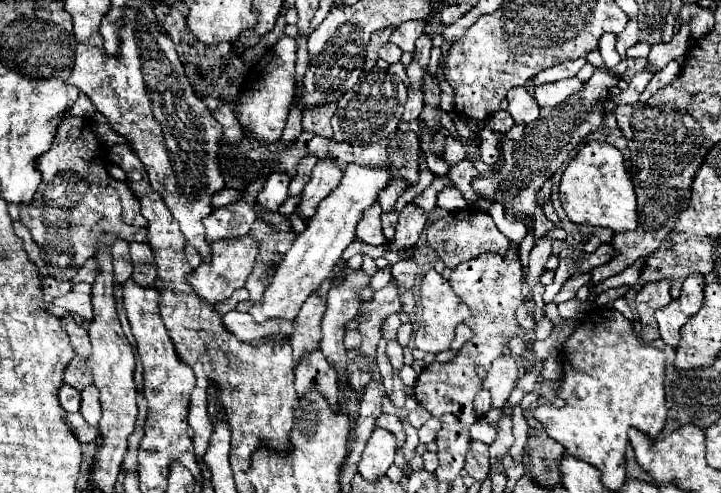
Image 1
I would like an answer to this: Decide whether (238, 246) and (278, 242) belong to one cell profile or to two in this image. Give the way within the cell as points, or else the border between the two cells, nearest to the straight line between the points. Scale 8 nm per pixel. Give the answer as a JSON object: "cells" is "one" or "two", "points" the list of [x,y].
{"cells":"two","points":[[244,288],[247,279],[249,278],[249,275],[251,275],[253,267],[255,266],[255,261],[259,252],[259,242],[249,233]]}

